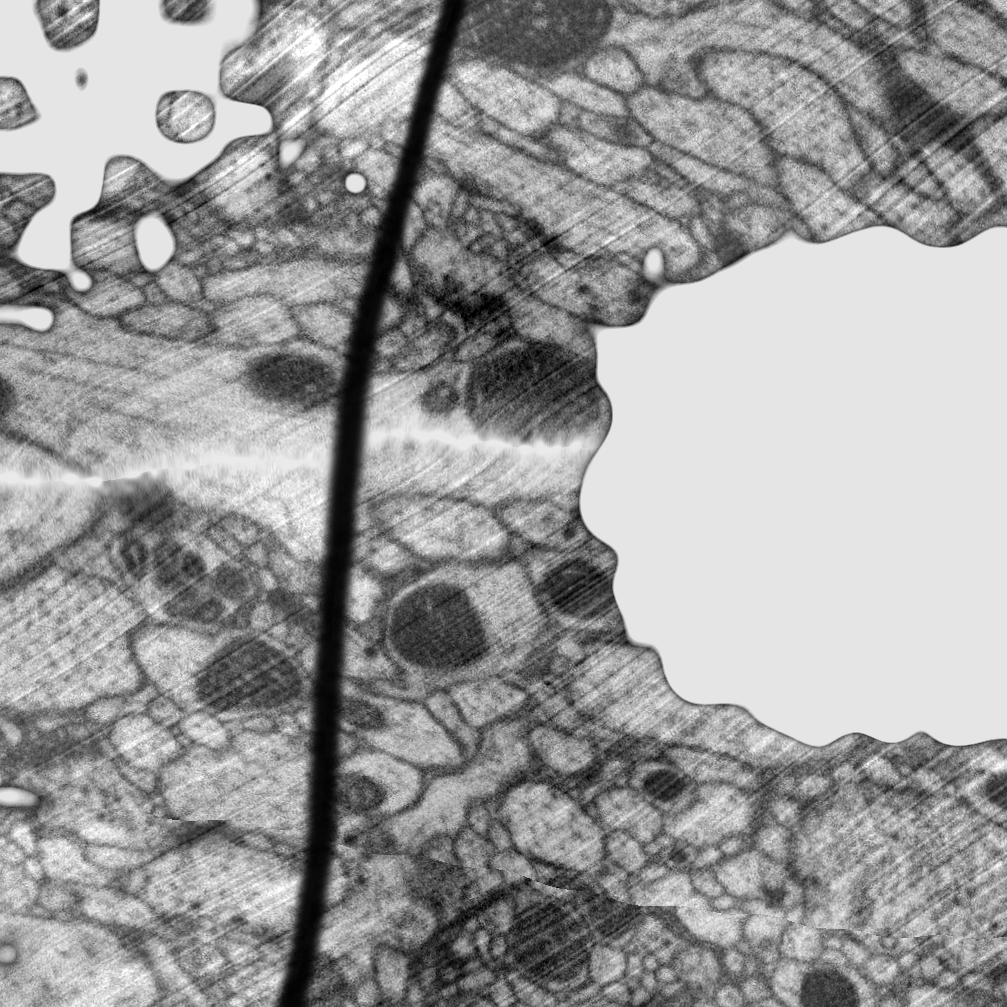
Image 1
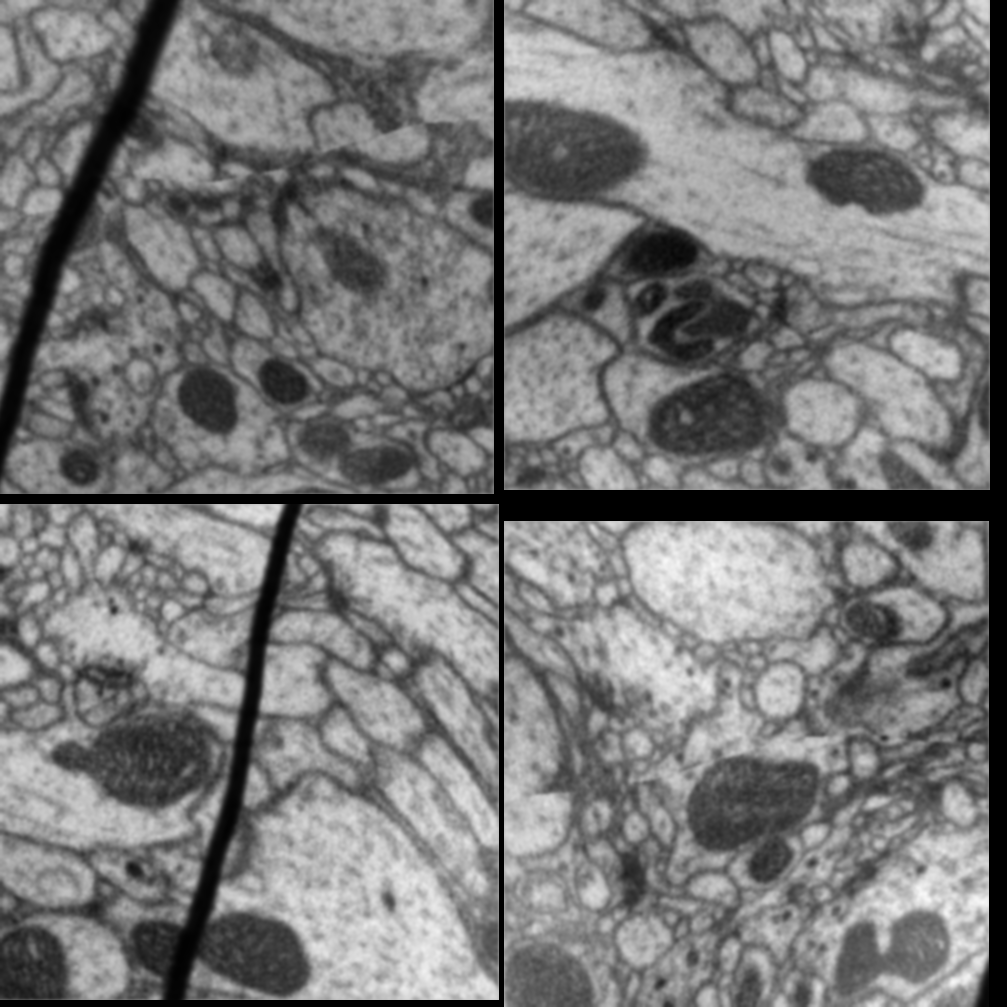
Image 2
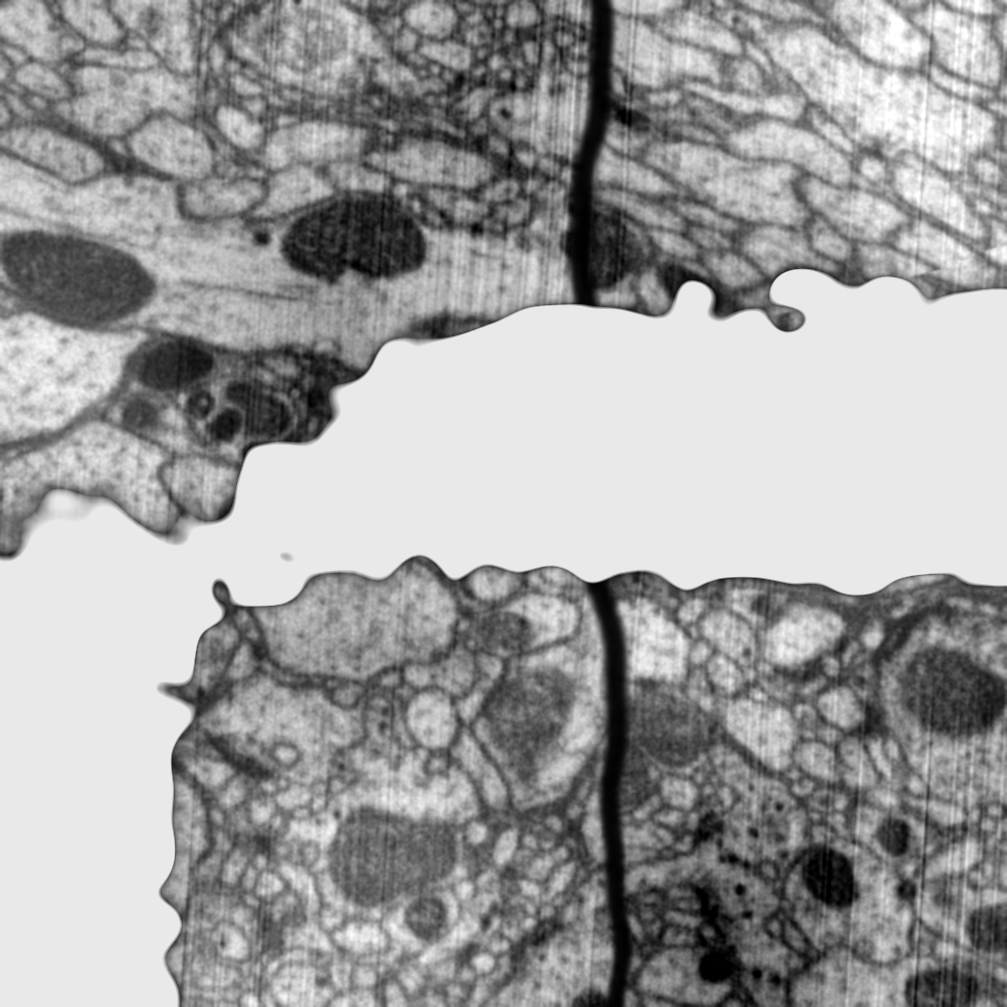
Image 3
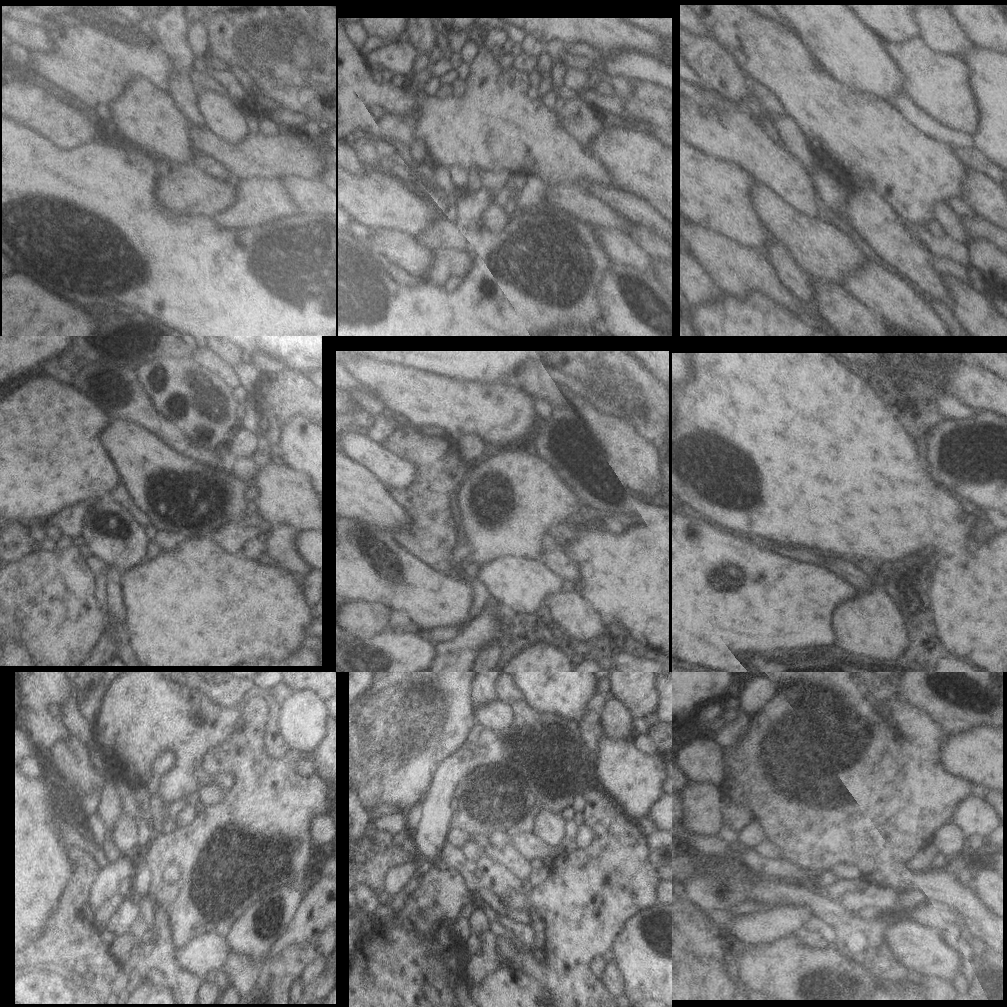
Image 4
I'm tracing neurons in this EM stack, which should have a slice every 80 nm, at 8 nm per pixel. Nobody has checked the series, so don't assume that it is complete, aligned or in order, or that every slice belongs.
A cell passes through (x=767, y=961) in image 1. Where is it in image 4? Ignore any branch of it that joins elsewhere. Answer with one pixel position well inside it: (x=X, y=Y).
(x=671, y=812)

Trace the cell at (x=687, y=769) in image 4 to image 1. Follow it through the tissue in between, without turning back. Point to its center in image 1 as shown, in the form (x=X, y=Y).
(x=750, y=875)

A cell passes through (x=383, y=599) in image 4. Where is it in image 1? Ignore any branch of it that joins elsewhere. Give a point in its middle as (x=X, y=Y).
(x=403, y=728)

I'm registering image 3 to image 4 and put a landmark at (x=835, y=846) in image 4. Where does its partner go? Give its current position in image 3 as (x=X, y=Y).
(x=977, y=783)

